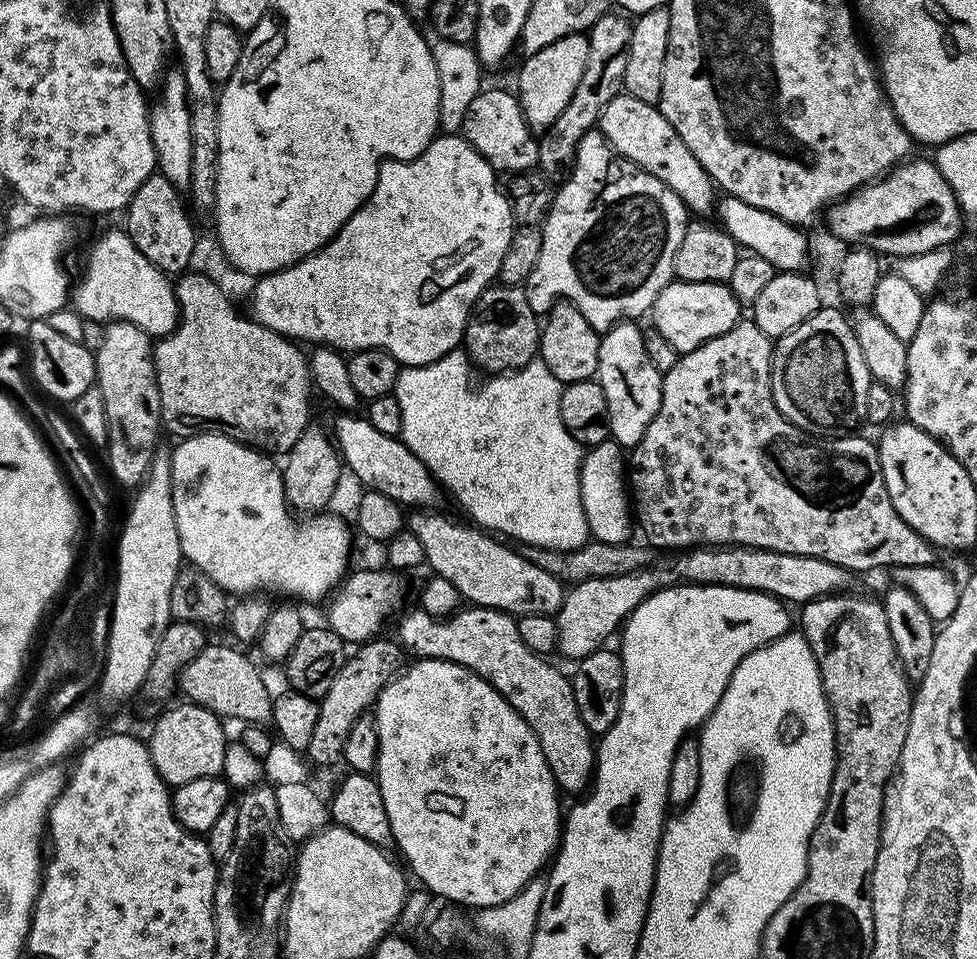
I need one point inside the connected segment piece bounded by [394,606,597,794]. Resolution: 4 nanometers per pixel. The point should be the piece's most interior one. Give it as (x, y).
(486, 641)

